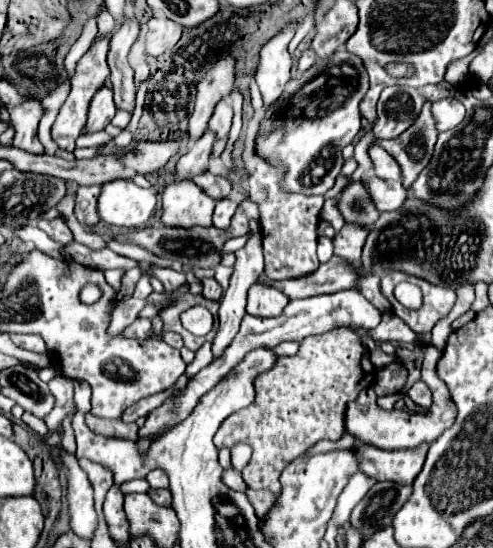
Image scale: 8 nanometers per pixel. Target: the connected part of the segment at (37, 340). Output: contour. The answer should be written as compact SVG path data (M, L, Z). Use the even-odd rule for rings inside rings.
M12 335L12 341L14 341L14 345L28 349L28 351L34 351L34 353L46 353L48 351L44 339L38 335Z

